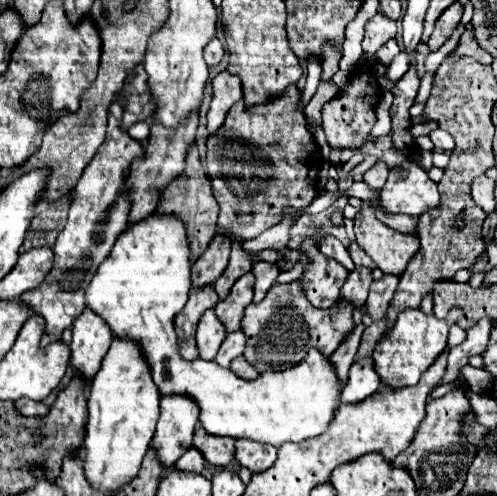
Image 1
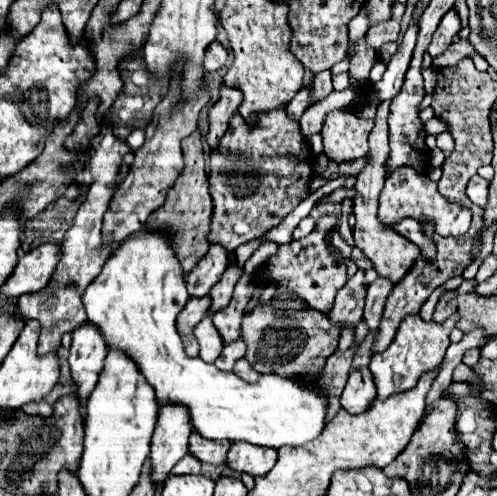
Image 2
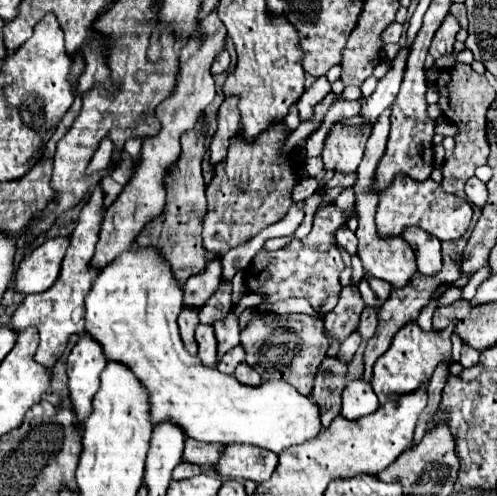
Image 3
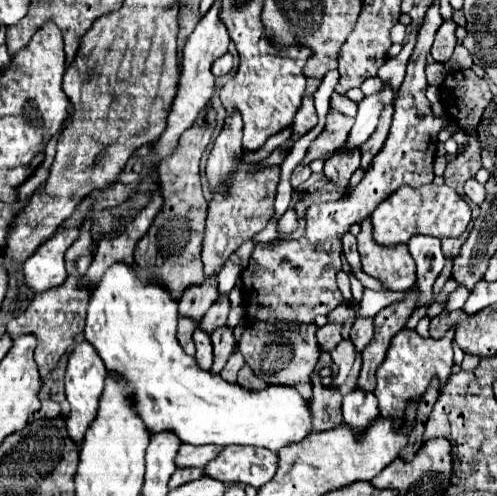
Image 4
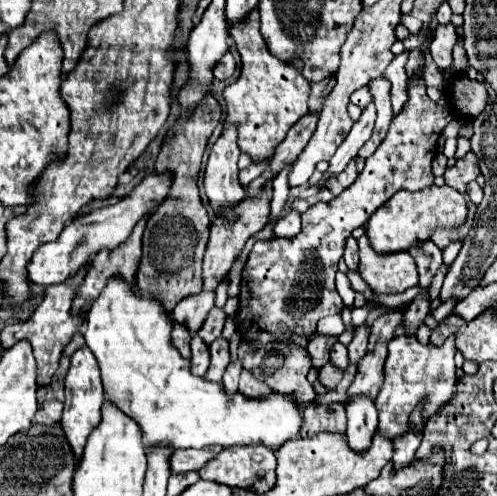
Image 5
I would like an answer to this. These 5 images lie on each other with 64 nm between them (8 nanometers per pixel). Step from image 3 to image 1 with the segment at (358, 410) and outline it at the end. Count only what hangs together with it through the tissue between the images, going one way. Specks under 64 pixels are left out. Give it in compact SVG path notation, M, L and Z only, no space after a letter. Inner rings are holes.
M364 358L364 360L356 360L350 368L350 378L342 390L342 404L356 404L366 400L368 396L372 396L374 392L378 392L380 388L380 378L374 372L372 366L372 358Z

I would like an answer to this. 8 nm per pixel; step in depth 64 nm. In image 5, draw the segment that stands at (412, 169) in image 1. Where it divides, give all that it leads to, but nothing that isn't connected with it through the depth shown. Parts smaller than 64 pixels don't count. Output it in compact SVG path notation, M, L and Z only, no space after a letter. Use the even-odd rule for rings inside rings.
M428 186L418 192L400 190L396 192L384 206L380 206L366 224L366 236L370 246L378 254L392 254L392 252L408 252L412 244L422 244L430 238L430 234L438 228L458 228L466 220L466 202L464 196L450 186Z

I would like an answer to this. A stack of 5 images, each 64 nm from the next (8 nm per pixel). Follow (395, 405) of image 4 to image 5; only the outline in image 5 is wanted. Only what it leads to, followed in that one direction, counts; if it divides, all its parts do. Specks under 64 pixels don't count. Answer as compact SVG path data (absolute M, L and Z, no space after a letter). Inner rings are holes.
M398 336L388 344L388 358L384 366L384 384L376 398L378 410L378 432L386 438L404 436L406 432L414 430L410 426L410 414L414 408L424 400L422 418L424 424L430 416L442 410L456 394L456 364L454 364L454 336L450 336L444 346L434 344L420 344L414 336Z

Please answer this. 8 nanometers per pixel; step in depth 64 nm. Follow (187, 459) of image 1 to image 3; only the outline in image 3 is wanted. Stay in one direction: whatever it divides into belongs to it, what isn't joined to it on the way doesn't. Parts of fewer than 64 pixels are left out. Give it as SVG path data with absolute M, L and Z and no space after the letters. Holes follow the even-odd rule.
M180 462L174 472L172 472L172 480L186 480L186 478L192 478L196 474L200 474L202 468L196 466L196 464L186 464L186 462Z

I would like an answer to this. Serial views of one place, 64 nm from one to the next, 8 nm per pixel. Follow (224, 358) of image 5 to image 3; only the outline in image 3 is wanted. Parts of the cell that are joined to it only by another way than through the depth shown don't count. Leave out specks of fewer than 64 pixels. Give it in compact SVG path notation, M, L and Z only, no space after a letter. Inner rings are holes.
M230 312L226 320L220 320L214 324L216 344L218 344L218 360L224 356L224 352L232 350L240 344L240 330L238 330L238 318Z

